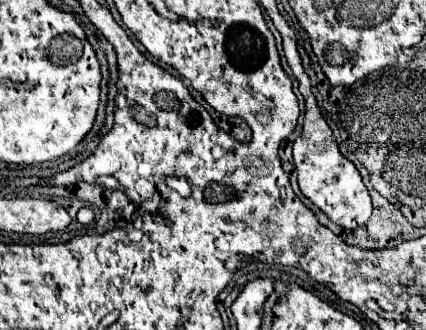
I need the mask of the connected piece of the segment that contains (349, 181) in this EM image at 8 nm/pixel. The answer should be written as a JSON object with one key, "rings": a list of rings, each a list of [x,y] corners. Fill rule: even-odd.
{"rings":[[[278,17],[278,21],[274,21],[274,25],[282,33],[282,37],[284,37],[284,53],[286,53],[288,65],[292,67],[292,73],[298,79],[299,91],[304,101],[306,101],[304,129],[302,129],[302,135],[294,141],[292,146],[293,160],[295,171],[298,173],[300,191],[318,209],[322,209],[336,225],[340,225],[344,229],[356,229],[356,227],[364,225],[370,219],[370,215],[372,215],[370,193],[368,193],[368,189],[366,189],[366,185],[364,185],[364,181],[362,181],[360,171],[356,169],[356,165],[352,161],[348,161],[340,153],[338,143],[336,143],[334,135],[332,135],[332,129],[328,127],[328,123],[320,115],[320,109],[316,105],[316,97],[314,97],[314,93],[312,92],[311,81],[308,79],[308,75],[304,73],[304,67],[302,67],[302,57],[298,53],[294,31],[280,17]]]}

